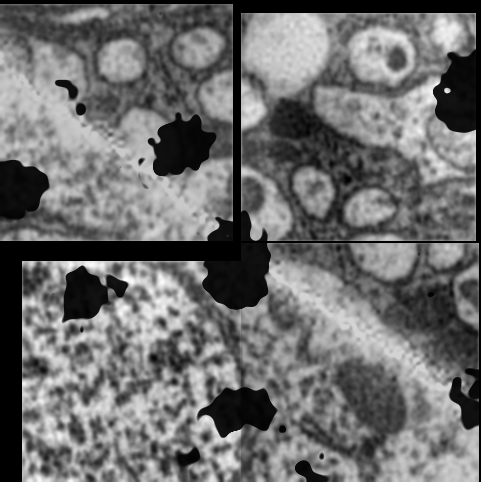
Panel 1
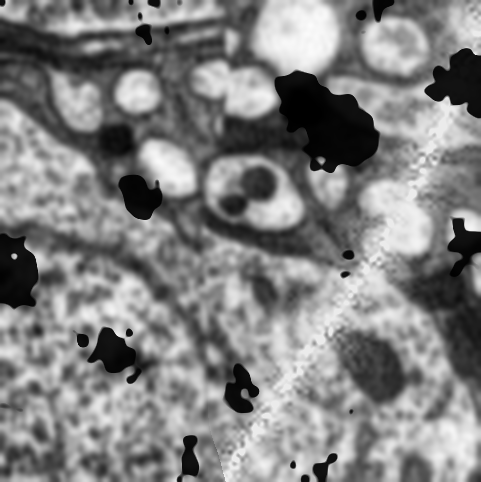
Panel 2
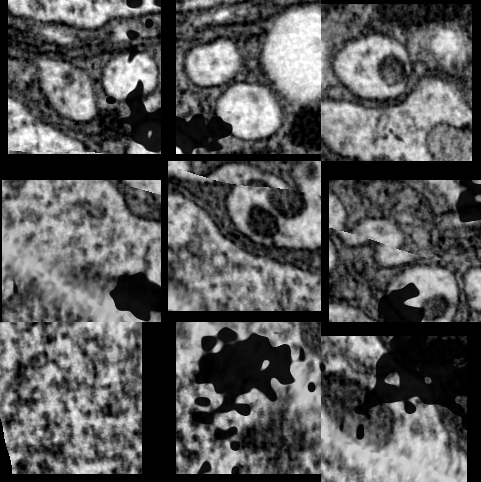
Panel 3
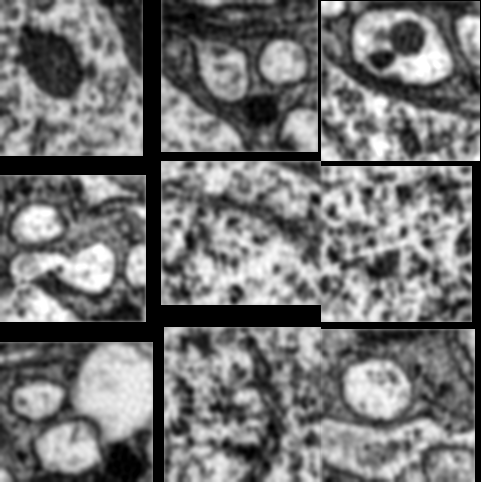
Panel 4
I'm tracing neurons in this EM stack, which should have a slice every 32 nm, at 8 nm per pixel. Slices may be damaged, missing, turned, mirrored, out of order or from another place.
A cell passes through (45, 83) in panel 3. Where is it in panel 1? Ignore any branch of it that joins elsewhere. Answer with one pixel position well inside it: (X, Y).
(61, 74)

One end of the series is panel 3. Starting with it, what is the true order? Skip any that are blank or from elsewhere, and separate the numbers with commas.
3, 1, 2, 4

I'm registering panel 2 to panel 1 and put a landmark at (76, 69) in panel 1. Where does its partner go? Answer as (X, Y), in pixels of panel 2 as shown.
(90, 99)

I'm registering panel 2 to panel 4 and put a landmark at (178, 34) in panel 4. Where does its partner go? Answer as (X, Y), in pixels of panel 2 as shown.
(34, 64)

